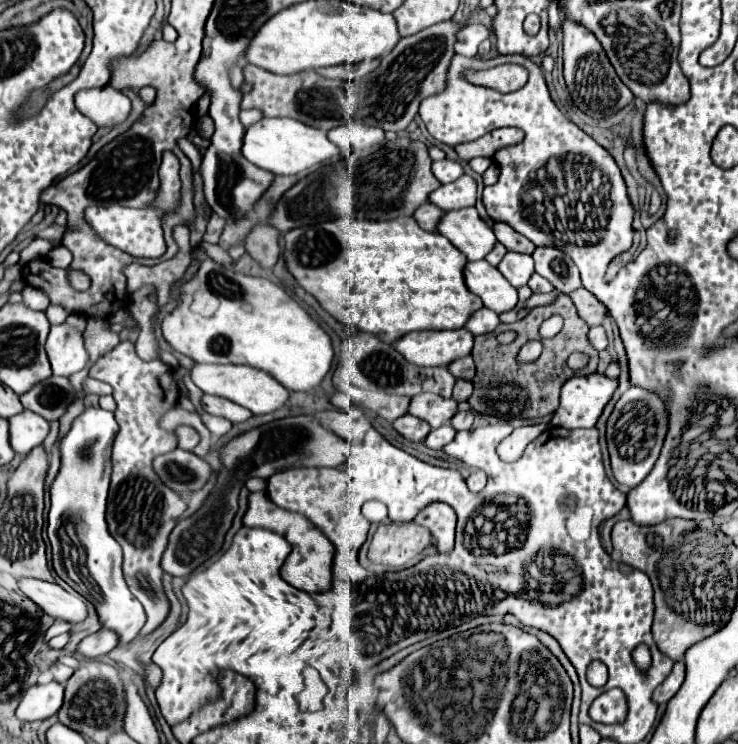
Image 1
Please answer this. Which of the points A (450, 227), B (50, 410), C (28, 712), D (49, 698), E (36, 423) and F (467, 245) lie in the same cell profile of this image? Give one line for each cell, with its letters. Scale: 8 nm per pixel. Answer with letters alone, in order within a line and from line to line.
A F
B
C D
E

